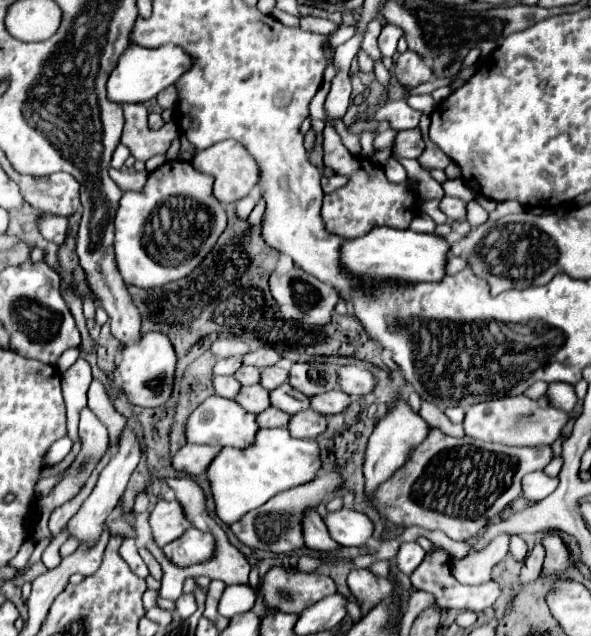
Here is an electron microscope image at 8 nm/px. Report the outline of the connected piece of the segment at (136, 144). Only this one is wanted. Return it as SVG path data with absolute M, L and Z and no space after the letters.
M122 104L124 110L124 132L120 142L130 148L136 160L150 160L156 154L166 154L170 142L180 134L178 123L171 120L159 130L148 128L148 110L142 104Z

